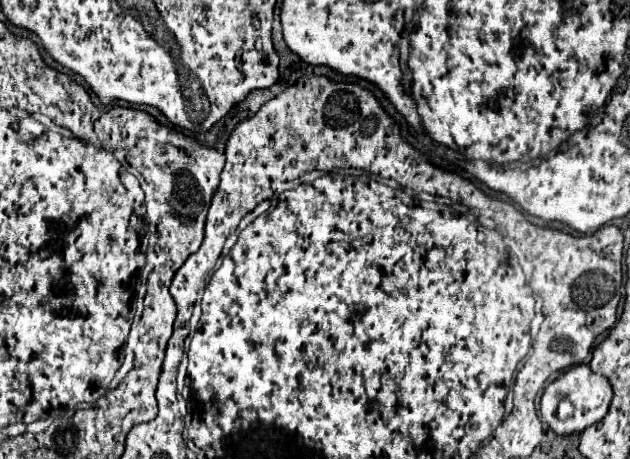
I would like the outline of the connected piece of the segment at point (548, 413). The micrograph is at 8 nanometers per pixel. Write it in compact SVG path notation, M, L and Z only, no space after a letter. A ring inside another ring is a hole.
M578 364L578 366L570 368L568 372L560 374L552 384L546 386L546 390L542 394L540 412L556 436L570 436L570 434L584 432L584 428L588 428L590 424L598 424L606 416L610 400L612 400L612 386L610 386L608 378L592 372L588 364ZM562 402L568 402L572 406L570 414L560 412Z

